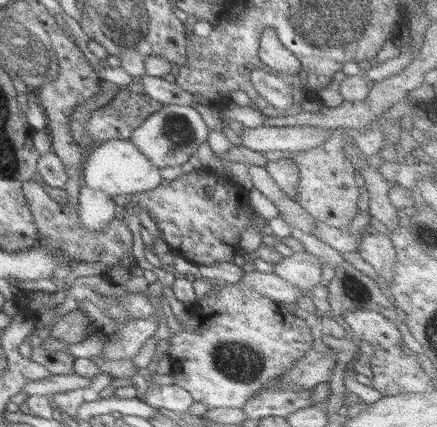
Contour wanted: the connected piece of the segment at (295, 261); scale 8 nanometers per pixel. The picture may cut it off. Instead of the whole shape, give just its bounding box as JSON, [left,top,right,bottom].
[270,251,322,294]

